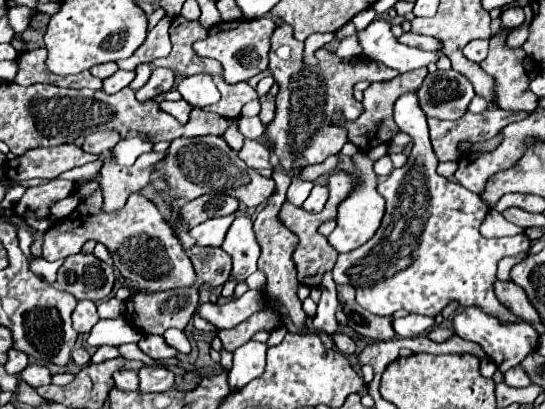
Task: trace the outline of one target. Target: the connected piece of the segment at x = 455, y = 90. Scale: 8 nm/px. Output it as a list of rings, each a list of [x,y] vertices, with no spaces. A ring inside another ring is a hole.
[[[454,69],[426,75],[417,95],[421,109],[426,109],[426,117],[452,121],[460,119],[474,99],[472,83]]]

